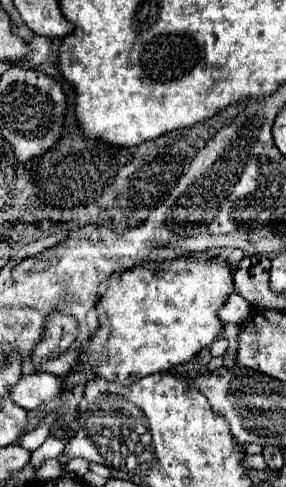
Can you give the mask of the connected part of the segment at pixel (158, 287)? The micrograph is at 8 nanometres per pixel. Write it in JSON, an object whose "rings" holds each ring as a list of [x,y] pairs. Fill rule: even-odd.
{"rings":[[[199,253],[163,261],[161,269],[155,271],[137,265],[123,273],[113,273],[107,279],[105,293],[95,301],[99,327],[89,341],[85,341],[85,349],[81,351],[85,369],[81,369],[81,373],[73,369],[65,375],[65,389],[85,385],[93,377],[133,385],[151,373],[191,361],[223,333],[217,309],[225,303],[229,293],[233,293],[231,267],[211,257],[201,257]]]}

